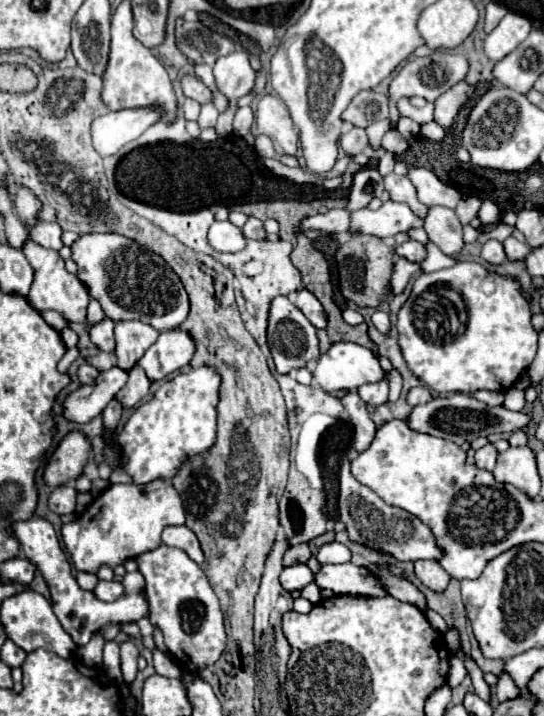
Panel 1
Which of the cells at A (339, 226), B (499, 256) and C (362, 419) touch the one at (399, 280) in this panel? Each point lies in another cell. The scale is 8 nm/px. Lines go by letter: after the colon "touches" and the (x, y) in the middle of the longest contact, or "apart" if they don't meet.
A: apart
B: apart
C: apart

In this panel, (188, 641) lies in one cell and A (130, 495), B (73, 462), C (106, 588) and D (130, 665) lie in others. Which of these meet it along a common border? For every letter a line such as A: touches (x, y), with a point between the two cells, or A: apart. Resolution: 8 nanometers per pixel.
A: touches (149, 550)
B: apart
C: apart
D: apart

